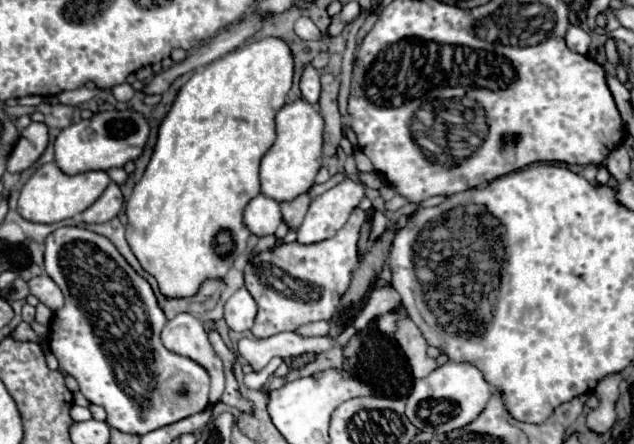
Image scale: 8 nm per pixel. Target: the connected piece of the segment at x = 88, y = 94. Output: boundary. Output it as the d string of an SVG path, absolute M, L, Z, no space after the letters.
M81 87L81 89L73 89L73 91L63 91L63 93L59 93L59 95L57 95L57 101L59 101L61 105L81 105L81 103L89 101L95 93L97 93L97 89L91 91L91 89L87 89L87 87Z

